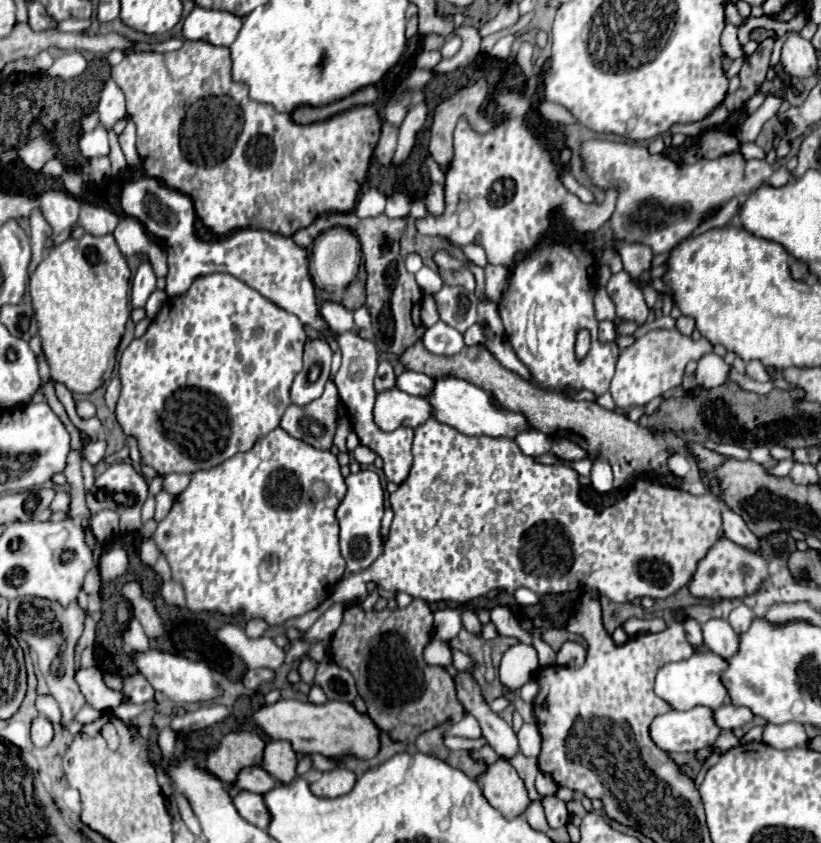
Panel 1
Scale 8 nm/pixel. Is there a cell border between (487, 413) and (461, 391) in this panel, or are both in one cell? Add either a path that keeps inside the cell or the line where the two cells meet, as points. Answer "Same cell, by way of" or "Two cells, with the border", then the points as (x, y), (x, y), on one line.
Same cell, by way of (452, 400)

